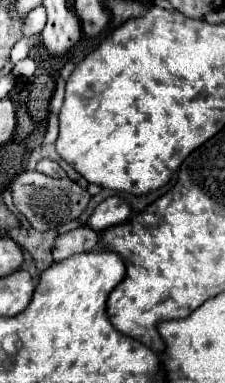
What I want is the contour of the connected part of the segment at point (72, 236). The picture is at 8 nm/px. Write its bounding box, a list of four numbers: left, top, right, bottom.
[53,226,99,260]

